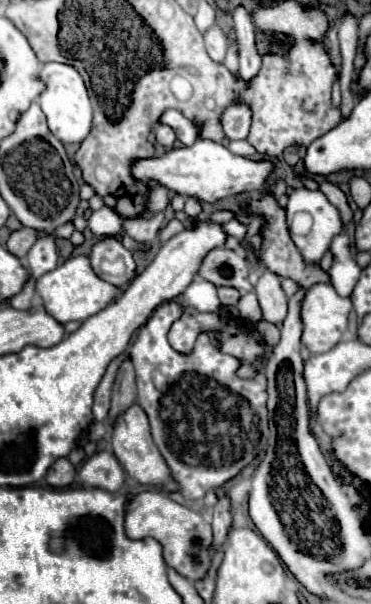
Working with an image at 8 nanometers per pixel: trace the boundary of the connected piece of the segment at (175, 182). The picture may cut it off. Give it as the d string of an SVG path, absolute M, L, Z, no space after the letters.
M199 138L189 148L171 150L165 156L159 158L147 158L141 162L133 162L133 178L137 180L157 180L159 184L167 186L169 190L193 196L203 202L217 202L233 194L245 194L251 190L263 188L265 180L275 170L275 164L271 160L251 160L245 156L233 154L227 146L217 144L213 140Z

